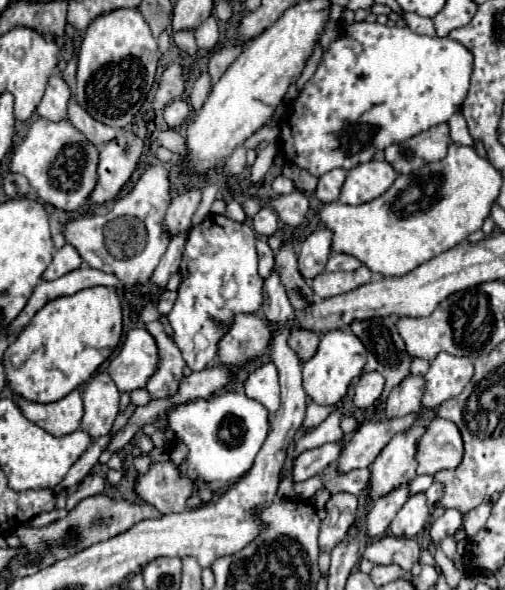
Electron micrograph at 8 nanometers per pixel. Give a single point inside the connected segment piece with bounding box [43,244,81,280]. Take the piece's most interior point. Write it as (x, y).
(66, 259)

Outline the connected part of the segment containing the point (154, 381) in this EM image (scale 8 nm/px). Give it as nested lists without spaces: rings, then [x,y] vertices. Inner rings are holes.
[[[161,322],[143,324],[143,328],[155,338],[159,350],[159,366],[155,374],[147,382],[147,392],[151,398],[167,398],[173,396],[179,388],[179,380],[183,378],[185,360],[177,348],[177,344],[165,334]]]

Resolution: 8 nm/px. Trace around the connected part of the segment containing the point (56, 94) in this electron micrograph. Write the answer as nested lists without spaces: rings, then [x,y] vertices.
[[[55,72],[49,76],[47,80],[47,88],[45,94],[41,98],[41,102],[37,104],[37,112],[39,116],[45,116],[47,120],[67,120],[67,102],[69,102],[71,90],[65,84],[65,80]]]

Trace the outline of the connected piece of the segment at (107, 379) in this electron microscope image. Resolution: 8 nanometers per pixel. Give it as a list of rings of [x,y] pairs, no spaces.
[[[97,372],[83,390],[81,428],[93,438],[105,436],[119,412],[119,390],[107,372]]]

